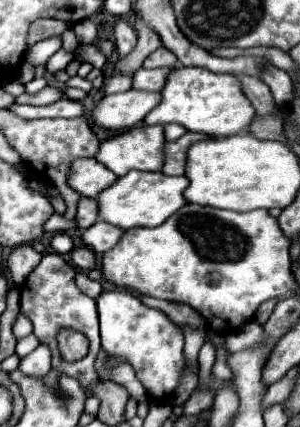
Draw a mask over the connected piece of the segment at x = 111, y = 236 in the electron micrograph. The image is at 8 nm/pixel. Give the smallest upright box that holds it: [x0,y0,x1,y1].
[82,221,124,253]

